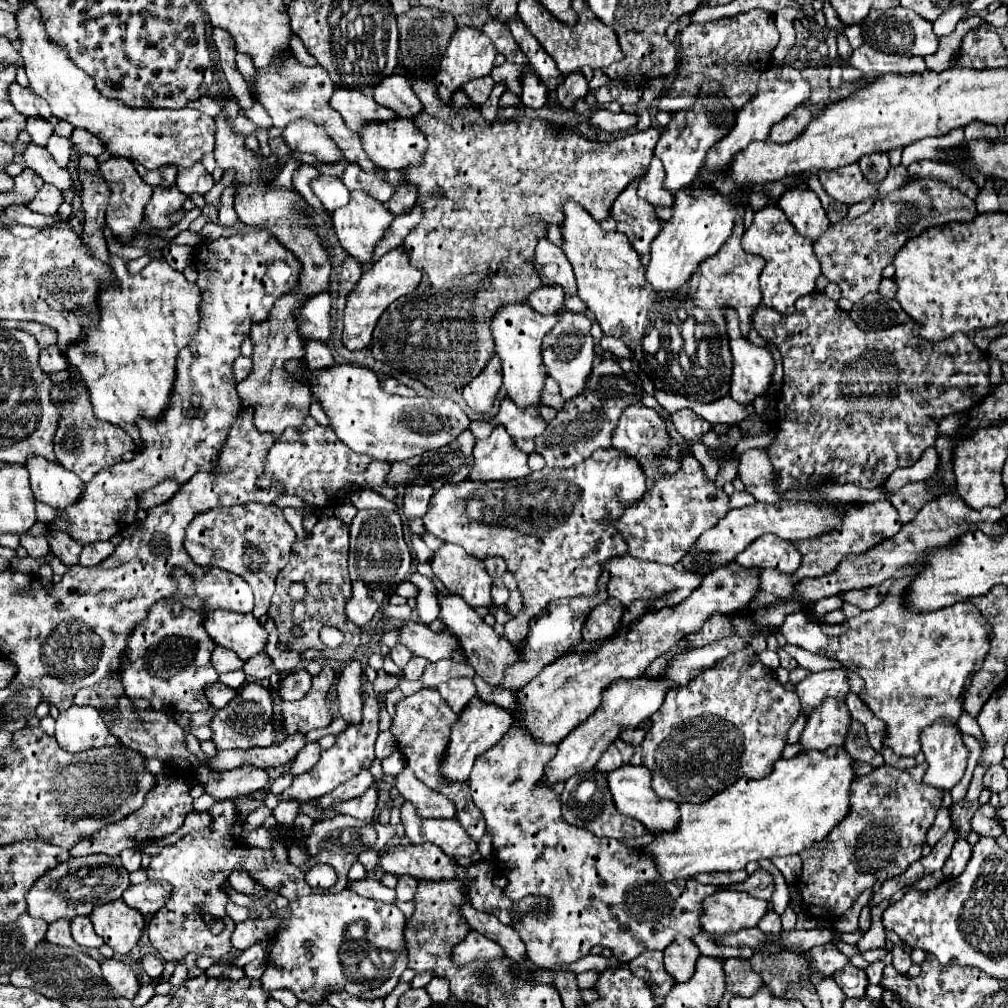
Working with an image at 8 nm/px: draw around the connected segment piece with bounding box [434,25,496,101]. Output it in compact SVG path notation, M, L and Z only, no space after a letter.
M460 25L456 29L456 33L452 35L452 39L450 39L450 43L442 55L442 61L438 65L438 71L434 75L434 81L438 87L438 97L442 101L450 101L450 95L456 89L460 89L466 81L490 75L490 71L494 69L494 57L496 57L496 47L492 45L490 37L486 37L480 29Z

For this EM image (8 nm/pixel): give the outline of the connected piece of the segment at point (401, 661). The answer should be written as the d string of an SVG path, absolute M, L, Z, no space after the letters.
M396 645L394 649L390 649L390 659L392 659L400 669L404 669L404 665L412 659L412 653L410 653L404 645Z

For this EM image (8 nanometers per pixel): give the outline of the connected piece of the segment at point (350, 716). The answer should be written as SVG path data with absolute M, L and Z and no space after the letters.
M352 659L340 673L336 685L336 701L340 717L348 725L358 725L362 721L362 667L360 661Z

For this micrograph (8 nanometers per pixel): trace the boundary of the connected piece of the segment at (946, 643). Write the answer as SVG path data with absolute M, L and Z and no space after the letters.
M912 579L892 581L884 601L870 611L862 611L858 617L846 619L842 623L844 633L840 635L826 635L820 623L806 619L804 611L790 613L780 627L788 643L838 659L844 667L856 669L864 679L864 689L858 697L886 723L884 747L904 757L916 757L920 753L920 733L938 717L952 721L960 717L964 685L980 669L988 653L990 633L990 625L970 603L956 603L932 613L908 611L902 603L902 591Z

